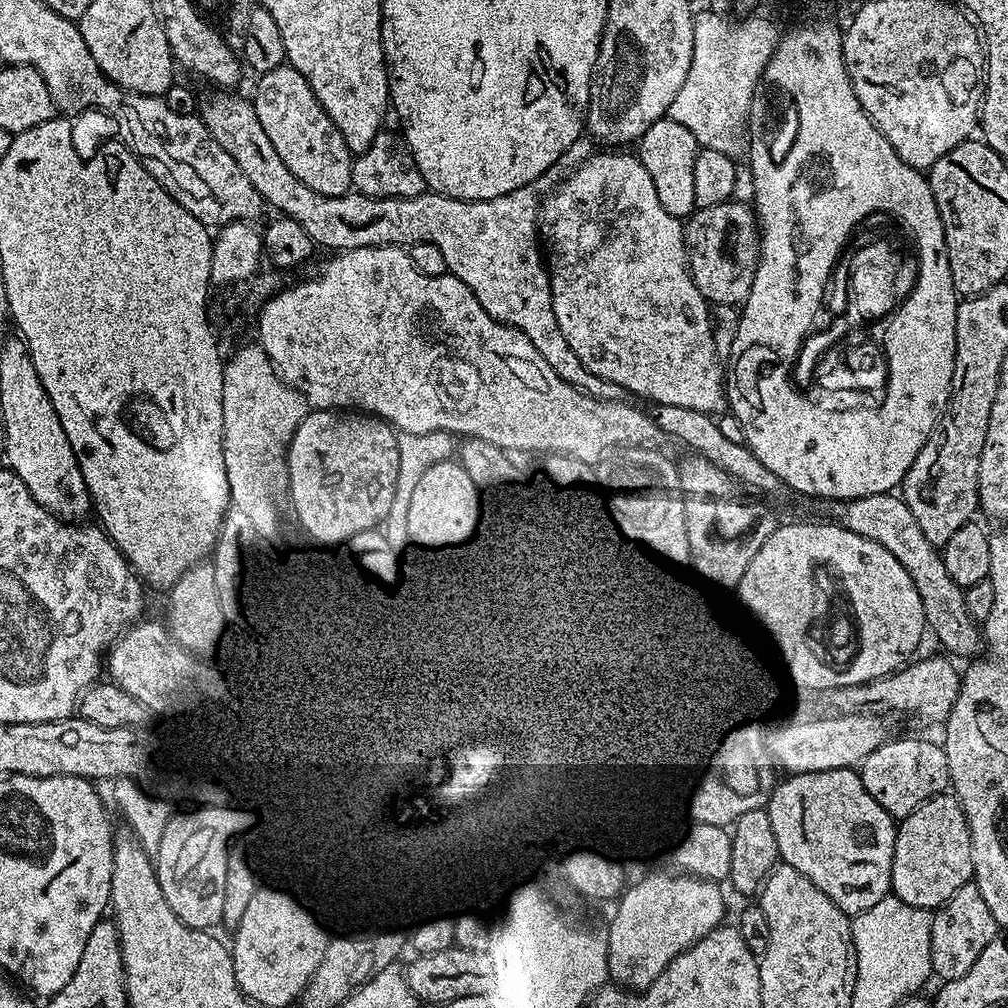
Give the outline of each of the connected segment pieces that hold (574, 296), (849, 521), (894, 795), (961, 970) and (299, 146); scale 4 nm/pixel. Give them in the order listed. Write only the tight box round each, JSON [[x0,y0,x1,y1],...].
[[538,150,726,414],[831,492,982,659],[858,739,949,818],[930,882,998,982],[254,66,354,195]]

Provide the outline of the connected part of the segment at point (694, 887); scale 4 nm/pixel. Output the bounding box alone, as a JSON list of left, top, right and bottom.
[606,876,725,994]

